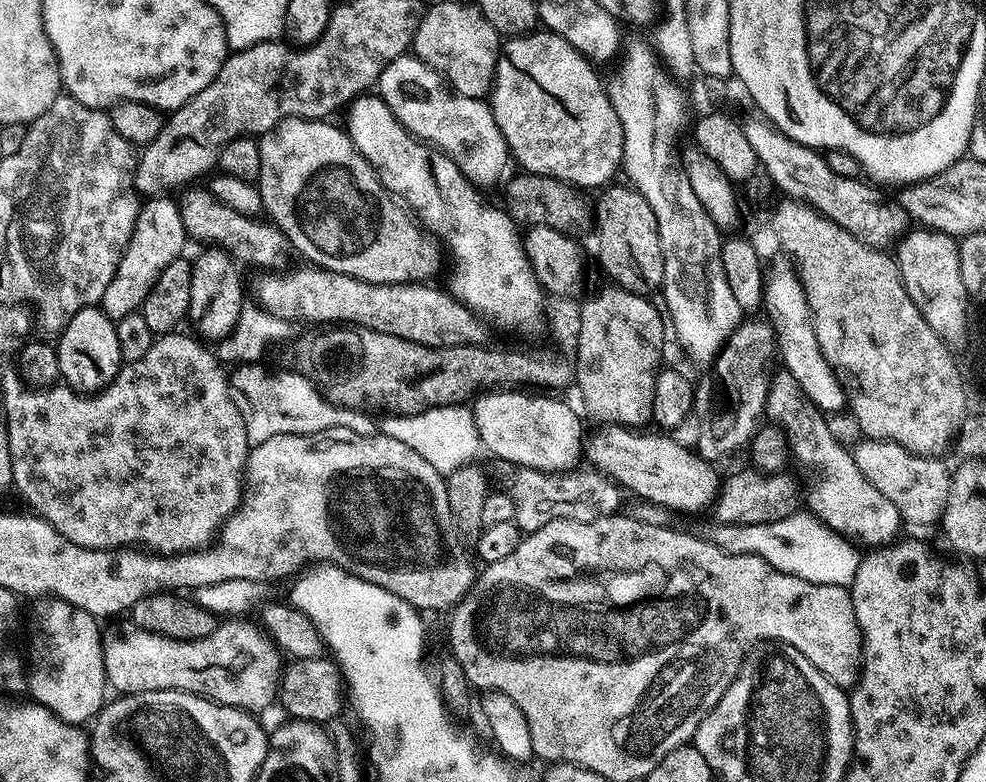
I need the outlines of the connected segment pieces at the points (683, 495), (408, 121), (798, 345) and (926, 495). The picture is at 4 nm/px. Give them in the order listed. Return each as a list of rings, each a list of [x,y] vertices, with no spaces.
[[[605,424],[597,427],[597,432],[587,437],[586,460],[589,460],[595,471],[605,475],[609,480],[615,480],[625,493],[633,492],[640,496],[641,501],[658,504],[665,510],[674,508],[682,512],[700,512],[704,507],[715,501],[722,483],[721,477],[716,477],[716,472],[711,463],[701,459],[691,447],[683,448],[676,440],[671,440],[671,435],[661,434],[659,431],[644,433],[644,430],[623,428],[621,424]]]
[[[415,54],[398,56],[386,66],[386,70],[382,70],[378,81],[378,94],[384,99],[386,106],[390,106],[394,118],[402,122],[407,132],[417,140],[431,144],[439,152],[446,153],[464,171],[464,177],[472,181],[473,185],[496,184],[499,180],[500,184],[513,175],[514,160],[502,130],[498,130],[491,103],[484,98],[459,96],[457,92],[452,91],[440,73],[435,72],[428,64],[423,64]]]
[[[779,254],[769,263],[764,278],[765,309],[772,312],[771,321],[780,337],[780,355],[784,358],[783,367],[802,386],[802,394],[811,404],[825,414],[845,411],[846,397],[840,379],[826,362],[822,346],[818,346],[818,334],[806,302],[804,287],[800,281],[797,265],[787,255]]]
[[[864,438],[861,441],[857,448],[851,449],[858,470],[862,470],[865,478],[878,490],[882,490],[882,494],[886,494],[886,498],[890,498],[890,502],[894,502],[894,506],[898,506],[901,517],[907,523],[909,520],[912,524],[932,524],[935,520],[937,523],[943,517],[944,509],[948,507],[950,499],[950,472],[944,469],[945,461],[935,456],[918,456],[915,452],[906,450],[889,440]]]

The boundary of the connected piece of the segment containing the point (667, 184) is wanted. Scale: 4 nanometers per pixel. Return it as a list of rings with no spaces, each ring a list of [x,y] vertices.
[[[684,170],[668,175],[668,180],[656,180],[652,188],[656,188],[656,196],[652,196],[650,210],[654,210],[658,222],[664,259],[663,307],[671,331],[676,331],[689,358],[696,364],[711,365],[742,320],[730,282],[726,282],[726,270],[722,270],[721,229],[706,214],[702,202],[698,202],[698,194],[694,194],[694,186],[690,186]]]

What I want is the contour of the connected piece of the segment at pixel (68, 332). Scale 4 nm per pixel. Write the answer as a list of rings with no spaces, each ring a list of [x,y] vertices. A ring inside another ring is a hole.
[[[93,306],[78,310],[74,318],[59,333],[56,353],[60,363],[60,380],[75,392],[95,394],[101,392],[120,373],[122,361],[118,348],[117,321],[111,320],[103,308]]]

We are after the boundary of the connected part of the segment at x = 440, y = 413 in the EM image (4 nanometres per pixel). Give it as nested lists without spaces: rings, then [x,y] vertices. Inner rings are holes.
[[[448,404],[446,407],[427,408],[426,411],[414,415],[402,413],[390,414],[380,422],[383,435],[405,443],[410,450],[425,458],[426,462],[438,470],[440,475],[447,476],[456,469],[469,465],[481,449],[477,422],[471,409],[464,404]]]

